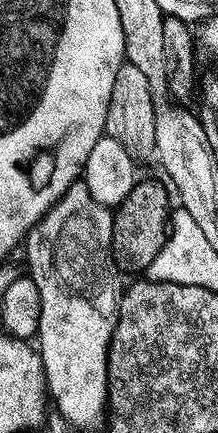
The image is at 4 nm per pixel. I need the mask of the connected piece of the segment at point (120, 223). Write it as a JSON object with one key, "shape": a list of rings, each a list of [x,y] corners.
{"shape":[[[139,178],[128,193],[128,197],[124,197],[124,201],[113,208],[112,249],[119,272],[145,273],[148,265],[152,265],[152,261],[156,261],[156,253],[160,253],[160,249],[164,249],[172,214],[172,206],[170,207],[172,195],[167,184],[162,183],[157,183],[154,179]]]}

